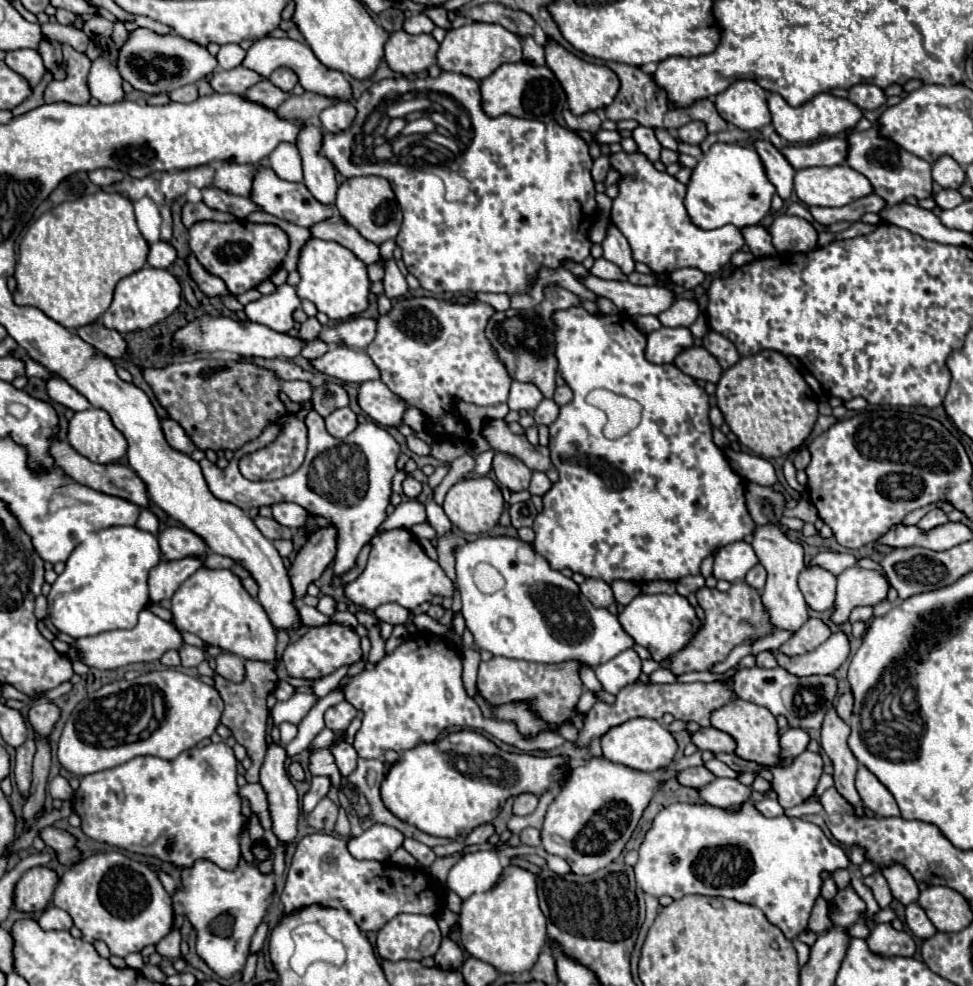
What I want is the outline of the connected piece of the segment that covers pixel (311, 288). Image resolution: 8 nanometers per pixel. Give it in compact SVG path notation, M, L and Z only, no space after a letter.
M311 239L301 249L297 269L301 273L297 295L301 299L313 301L315 307L325 313L331 321L347 321L369 307L371 281L367 277L367 265L347 247L335 241Z

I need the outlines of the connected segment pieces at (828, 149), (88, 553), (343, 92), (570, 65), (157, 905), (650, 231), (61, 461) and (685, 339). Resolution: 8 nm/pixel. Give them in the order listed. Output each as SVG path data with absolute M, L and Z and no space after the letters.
M825 137L809 145L787 145L781 149L787 161L795 169L815 167L815 165L843 165L847 161L849 143L845 137Z
M121 525L109 527L99 533L89 535L83 539L69 559L65 561L65 569L57 575L57 581L51 585L47 595L49 601L49 621L61 631L71 637L91 637L113 629L133 629L137 623L137 613L149 603L147 593L147 575L153 565L161 559L161 551L157 545L157 537L137 529L135 525Z
M265 37L265 39L259 39L255 41L249 49L247 49L247 55L243 59L243 63L247 69L259 73L261 77L269 79L269 75L279 69L279 67L287 67L291 69L293 73L297 73L299 77L299 83L303 85L305 91L313 91L317 95L323 95L323 97L329 97L329 99L337 99L337 101L351 101L353 99L353 91L351 91L351 85L349 81L345 79L345 75L341 71L333 71L333 69L327 69L317 57L315 53L311 51L309 45L305 43L299 43L299 41L293 41L293 39L275 39L275 37Z
M547 41L545 57L547 57L547 67L555 73L555 77L559 79L559 83L567 95L567 103L569 103L569 109L573 115L583 115L583 113L603 109L613 103L613 97L617 95L617 89L619 89L619 79L611 69L607 69L605 65L587 63L587 61L575 57L573 53L569 53L567 49L563 49L561 45L557 45L555 41Z
M119 851L97 853L69 867L53 895L53 905L67 911L89 939L103 941L111 955L127 957L147 945L157 945L173 927L171 897L155 871Z
M639 151L613 153L609 157L611 169L619 171L619 193L613 199L611 221L627 237L633 261L645 263L657 275L669 275L681 267L697 267L703 273L717 273L725 267L733 253L737 253L745 241L735 225L723 225L717 229L701 229L691 223L691 217L683 205L687 187L673 175L657 171L653 163Z
M57 437L49 439L49 455L53 457L53 461L55 461L55 465L59 469L63 469L75 481L81 481L83 485L89 485L91 489L97 489L97 491L103 491L103 493L109 493L109 495L115 495L115 497L123 497L123 499L127 499L127 501L131 501L131 503L135 503L139 507L149 505L145 483L137 477L137 473L131 467L121 465L121 463L109 463L109 465L93 463L87 457L83 457L81 453L77 453L67 441L57 439Z
M661 327L647 335L645 357L651 363L671 363L681 351L693 345L693 335L689 327Z

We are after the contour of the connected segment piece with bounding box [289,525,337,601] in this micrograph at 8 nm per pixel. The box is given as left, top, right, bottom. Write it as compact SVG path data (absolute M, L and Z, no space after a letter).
M327 525L311 533L303 549L297 553L295 563L289 569L291 585L295 591L295 601L307 593L307 585L321 577L327 565L337 553L337 527Z

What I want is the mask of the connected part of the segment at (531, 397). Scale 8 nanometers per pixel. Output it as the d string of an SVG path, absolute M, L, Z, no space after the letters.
M519 381L511 383L511 391L507 399L509 409L529 411L529 409L535 409L541 401L543 401L543 395L533 383L519 383Z

